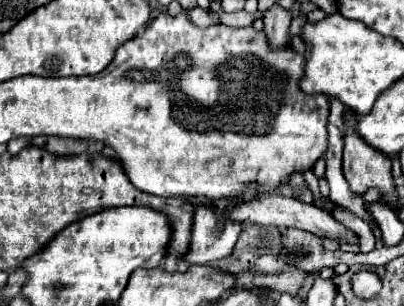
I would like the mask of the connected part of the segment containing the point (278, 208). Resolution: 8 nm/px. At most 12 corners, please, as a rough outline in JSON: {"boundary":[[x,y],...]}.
{"boundary":[[263,193],[229,213],[285,231],[359,243],[357,233],[311,203]]}

